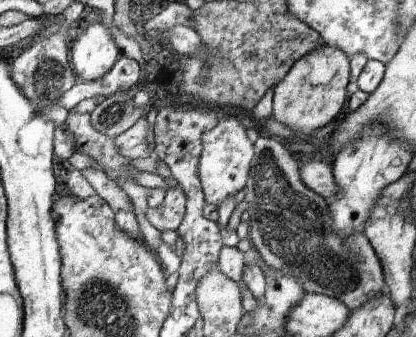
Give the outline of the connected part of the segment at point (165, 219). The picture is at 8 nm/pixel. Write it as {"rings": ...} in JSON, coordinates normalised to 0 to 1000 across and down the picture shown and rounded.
{"rings":[[[425,543],[421,552],[399,558],[394,596],[385,614],[353,623],[353,653],[385,685],[413,680],[423,685],[438,662],[447,626],[450,585],[442,561]]]}

